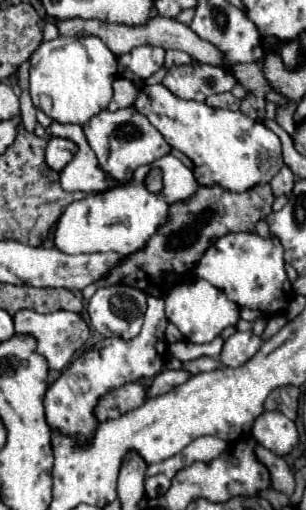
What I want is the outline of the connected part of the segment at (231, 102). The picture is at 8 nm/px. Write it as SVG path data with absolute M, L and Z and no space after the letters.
M219 93L219 95L211 95L211 97L207 97L205 103L207 103L209 107L217 107L217 109L239 111L241 99L237 99L233 93Z

